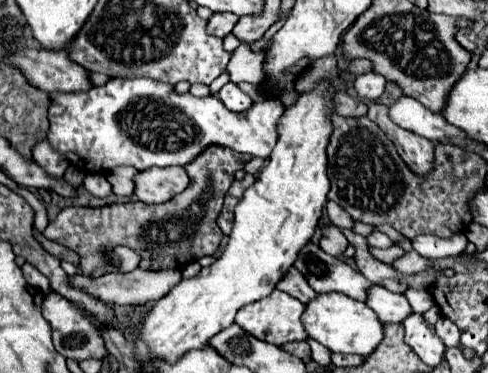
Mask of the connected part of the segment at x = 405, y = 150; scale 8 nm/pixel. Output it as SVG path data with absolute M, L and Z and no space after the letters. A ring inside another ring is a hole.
M371 102L367 116L387 134L387 138L397 146L399 156L415 170L415 174L427 174L433 168L433 142L427 138L419 138L419 134L411 134L401 126L395 126L391 118L387 118L387 106Z

